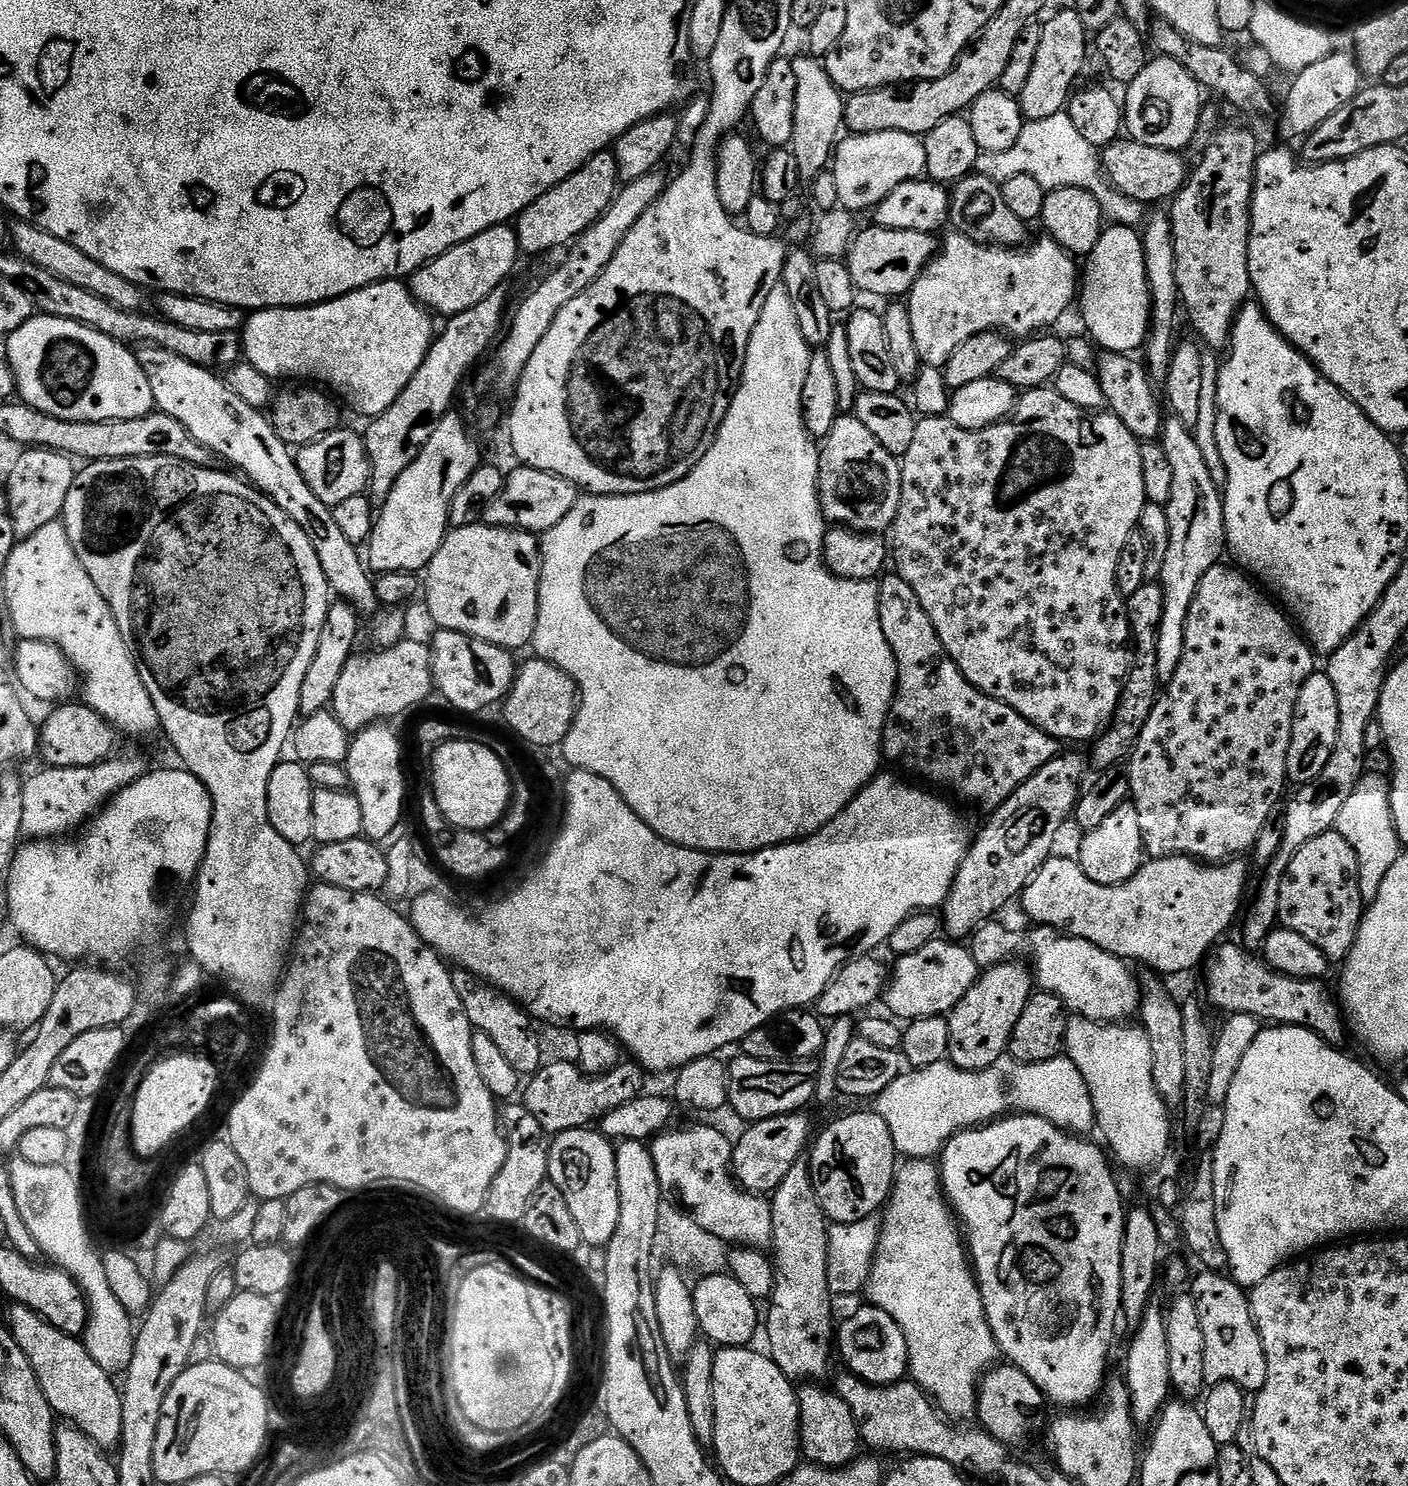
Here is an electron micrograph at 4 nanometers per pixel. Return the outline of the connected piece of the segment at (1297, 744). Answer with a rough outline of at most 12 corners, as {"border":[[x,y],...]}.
{"border":[[1327,671],[1294,706],[1289,781],[1314,782],[1338,742],[1338,694]]}

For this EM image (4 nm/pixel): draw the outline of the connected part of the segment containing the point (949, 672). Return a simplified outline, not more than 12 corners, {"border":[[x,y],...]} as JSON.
{"border":[[901,576],[883,755],[995,810],[1061,741],[974,687]]}

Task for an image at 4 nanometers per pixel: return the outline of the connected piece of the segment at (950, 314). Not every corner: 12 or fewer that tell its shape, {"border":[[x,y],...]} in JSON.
{"border":[[942,240],[906,297],[921,365],[1035,337],[1078,296],[1058,242]]}

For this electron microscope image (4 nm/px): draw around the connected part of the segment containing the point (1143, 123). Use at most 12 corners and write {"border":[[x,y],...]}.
{"border":[[1161,55],[1126,85],[1129,137],[1171,152],[1198,128],[1202,87]]}

